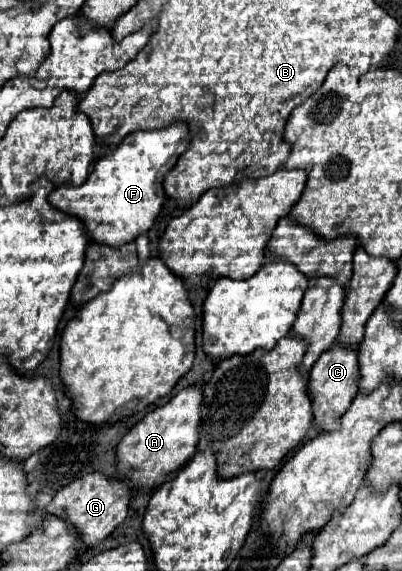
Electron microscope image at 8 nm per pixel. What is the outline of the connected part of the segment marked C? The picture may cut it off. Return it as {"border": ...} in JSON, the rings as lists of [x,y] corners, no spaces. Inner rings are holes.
{"border":[[[335,341],[309,371],[309,395],[313,401],[313,415],[319,429],[339,429],[339,415],[343,415],[359,391],[359,353],[357,345],[343,345]]]}

